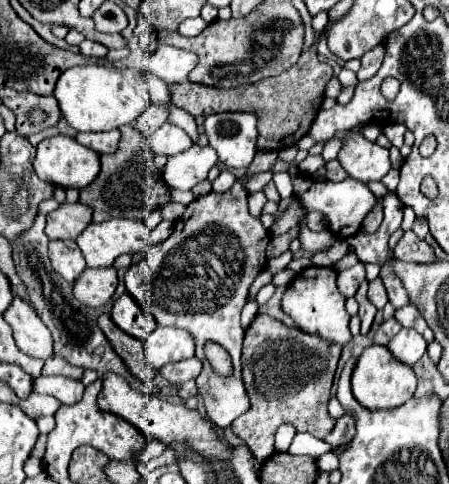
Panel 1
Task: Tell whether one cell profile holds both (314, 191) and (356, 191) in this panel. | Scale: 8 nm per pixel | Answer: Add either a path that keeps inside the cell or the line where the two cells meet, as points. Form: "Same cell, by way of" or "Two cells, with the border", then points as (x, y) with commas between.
Same cell, by way of (335, 193)

